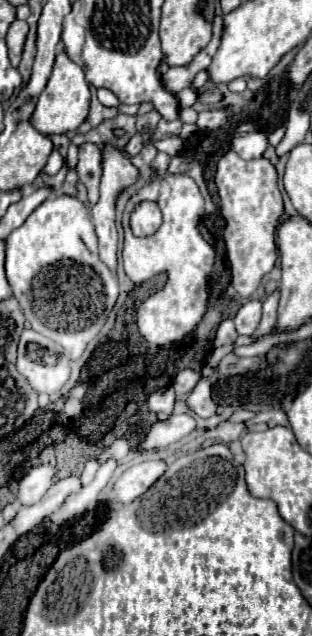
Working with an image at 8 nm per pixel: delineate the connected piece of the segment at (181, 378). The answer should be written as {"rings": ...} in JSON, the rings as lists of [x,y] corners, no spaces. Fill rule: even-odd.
{"rings":[[[192,369],[180,371],[180,373],[176,375],[176,379],[174,379],[174,389],[176,389],[176,393],[182,395],[182,393],[192,391],[192,389],[196,387],[198,379],[200,379],[200,373],[196,373],[196,371],[192,371]]]}

